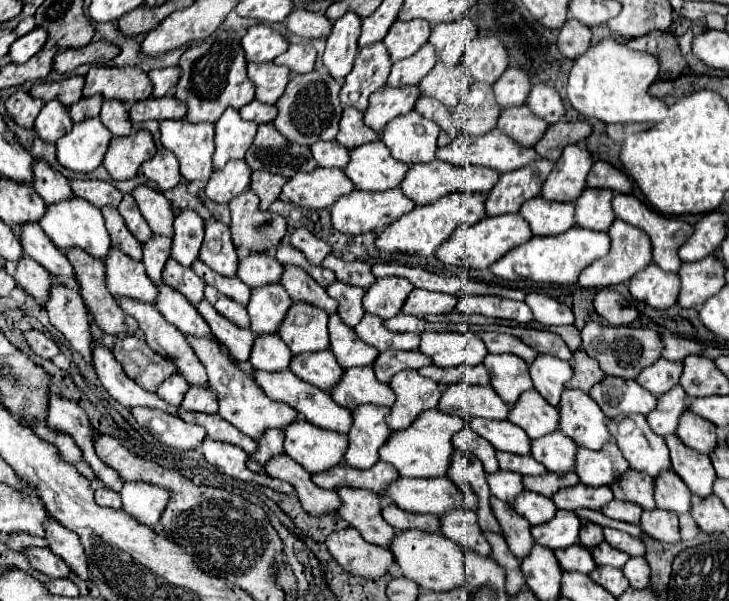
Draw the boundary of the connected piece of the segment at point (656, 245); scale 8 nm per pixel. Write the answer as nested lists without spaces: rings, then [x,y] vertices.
[[[614,195],[612,199],[612,207],[614,207],[614,213],[616,217],[620,217],[622,221],[634,225],[634,227],[640,227],[642,231],[646,231],[652,239],[652,253],[654,253],[654,263],[658,267],[662,267],[664,271],[672,271],[676,273],[682,265],[682,261],[678,259],[678,249],[680,245],[694,233],[694,227],[682,219],[670,219],[670,217],[664,217],[660,215],[658,211],[654,211],[650,205],[642,203],[638,197],[634,195]]]

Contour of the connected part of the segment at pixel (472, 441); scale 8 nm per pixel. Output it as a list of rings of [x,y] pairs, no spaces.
[[[468,423],[454,435],[452,443],[454,443],[454,447],[460,449],[460,451],[476,455],[476,457],[482,461],[486,473],[494,473],[494,471],[498,471],[496,449],[494,449],[488,441],[484,441],[484,437],[476,435]]]

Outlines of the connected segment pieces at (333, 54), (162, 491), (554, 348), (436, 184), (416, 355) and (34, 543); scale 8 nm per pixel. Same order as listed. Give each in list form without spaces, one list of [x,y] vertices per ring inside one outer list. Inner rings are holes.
[[[346,13],[340,17],[328,39],[326,39],[326,51],[324,51],[324,65],[332,73],[332,77],[342,79],[350,73],[352,61],[358,53],[358,35],[360,35],[360,17],[356,13]]]
[[[126,481],[120,495],[124,511],[148,527],[154,527],[154,523],[160,519],[162,511],[168,505],[168,499],[172,497],[166,487],[144,481]]]
[[[494,325],[492,329],[518,337],[520,341],[524,341],[526,345],[536,349],[536,353],[548,353],[548,355],[560,357],[564,361],[572,359],[572,351],[562,341],[562,337],[556,333],[542,331],[542,329],[530,329],[530,327],[506,327],[506,325]]]
[[[440,159],[430,161],[428,165],[412,165],[410,171],[406,173],[400,189],[406,193],[406,197],[410,197],[416,205],[426,205],[426,203],[434,203],[436,199],[454,193],[454,191],[472,191],[472,193],[488,193],[496,181],[498,181],[498,173],[494,169],[486,169],[480,165],[464,165],[464,167],[454,167],[448,165]]]
[[[388,349],[376,357],[376,361],[372,363],[372,369],[374,369],[378,381],[388,383],[390,377],[394,373],[398,373],[400,369],[420,369],[420,367],[430,365],[430,363],[432,361],[428,361],[428,357],[424,357],[424,353],[420,353],[420,351]]]
[[[12,533],[10,539],[4,541],[12,551],[24,553],[28,547],[48,547],[48,541],[42,537],[32,537],[28,533]]]

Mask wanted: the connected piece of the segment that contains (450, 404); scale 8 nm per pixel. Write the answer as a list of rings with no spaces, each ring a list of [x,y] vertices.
[[[468,381],[452,383],[444,389],[438,409],[448,415],[458,415],[464,421],[470,417],[506,419],[510,407],[488,385],[468,385]]]

